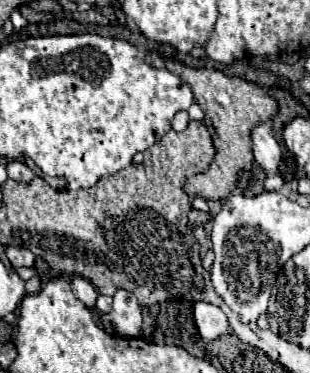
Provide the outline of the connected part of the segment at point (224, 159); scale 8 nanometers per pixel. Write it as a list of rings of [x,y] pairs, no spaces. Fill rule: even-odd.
[[[151,55],[151,65],[179,75],[191,87],[196,103],[204,111],[206,124],[214,129],[212,137],[214,146],[217,147],[217,155],[207,173],[195,175],[187,181],[185,191],[191,197],[197,195],[209,201],[223,201],[231,193],[243,193],[247,197],[255,197],[263,193],[265,171],[255,169],[255,159],[251,153],[251,129],[275,117],[277,101],[269,97],[259,85],[247,83],[245,79],[239,79],[239,77],[227,77],[215,69],[193,69],[179,61],[163,59],[159,55]]]

